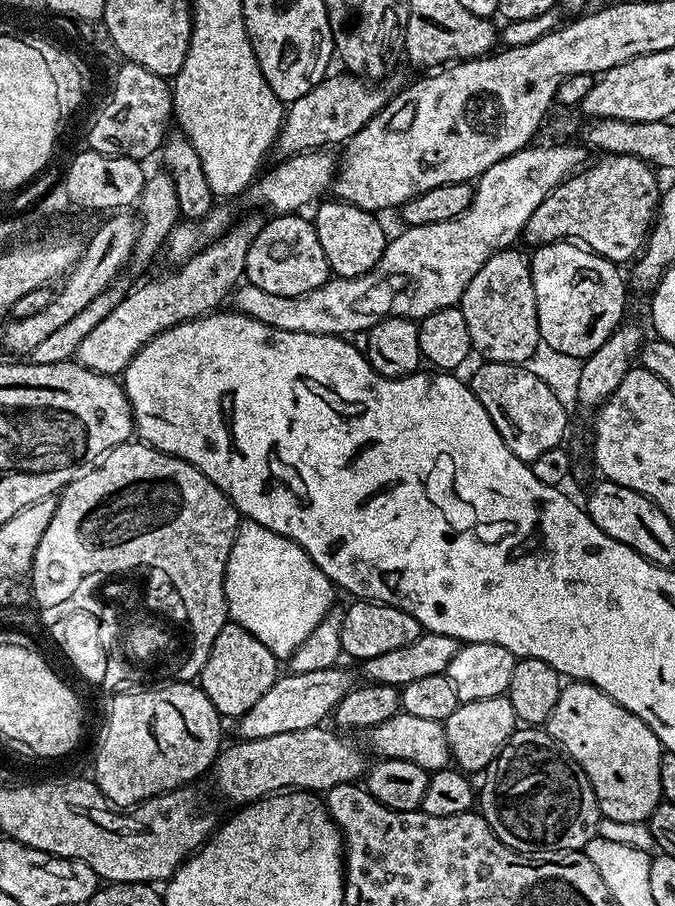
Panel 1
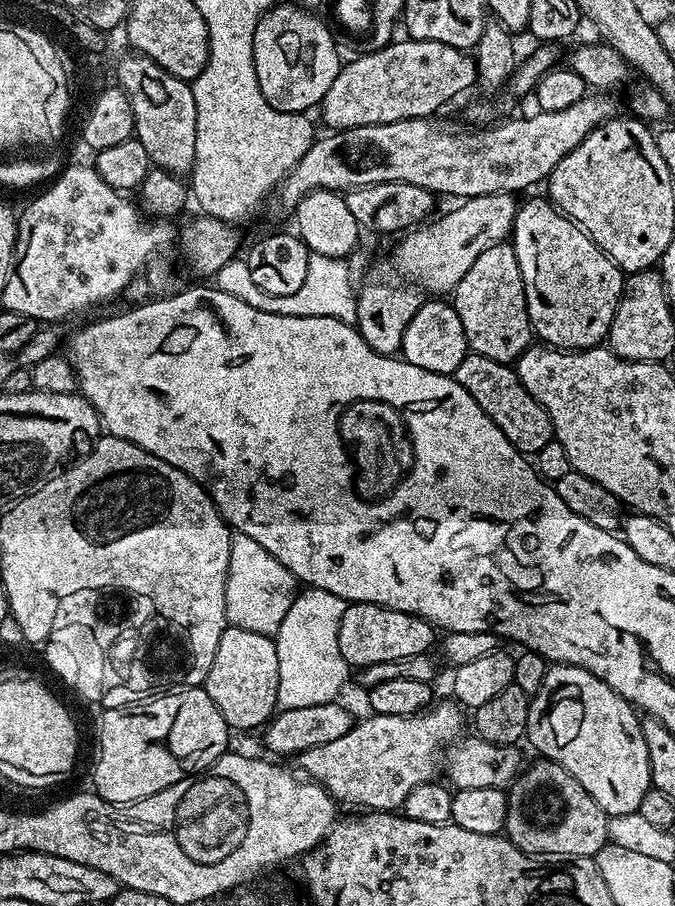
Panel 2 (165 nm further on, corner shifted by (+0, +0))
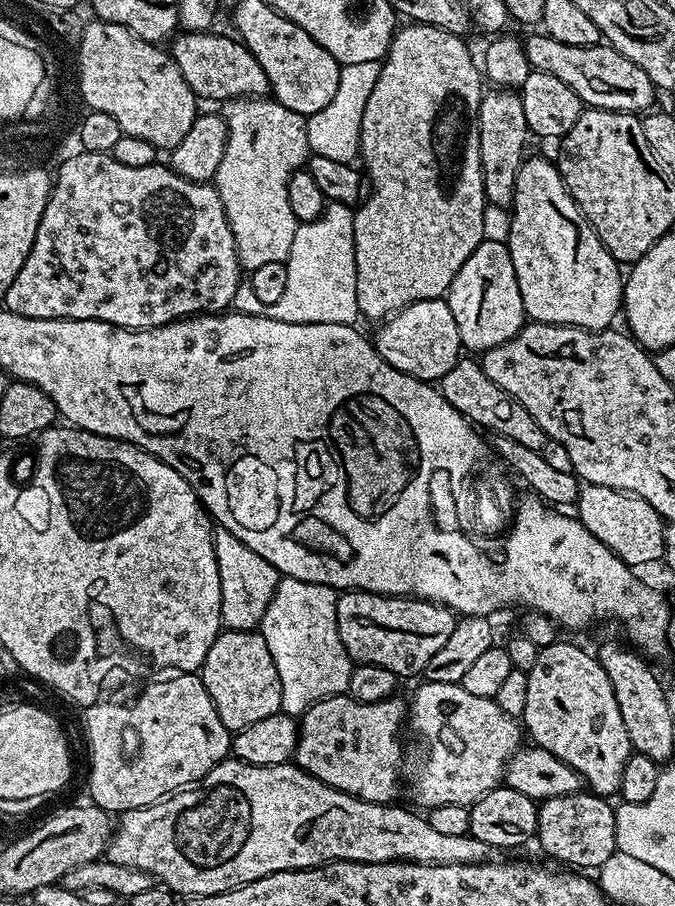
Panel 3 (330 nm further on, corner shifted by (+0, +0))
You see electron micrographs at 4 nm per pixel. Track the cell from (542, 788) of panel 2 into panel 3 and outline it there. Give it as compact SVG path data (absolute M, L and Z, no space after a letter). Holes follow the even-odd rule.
M584 790L550 798L539 805L535 839L540 840L540 848L546 855L560 863L557 865L572 870L599 870L602 862L617 851L615 807L605 797Z

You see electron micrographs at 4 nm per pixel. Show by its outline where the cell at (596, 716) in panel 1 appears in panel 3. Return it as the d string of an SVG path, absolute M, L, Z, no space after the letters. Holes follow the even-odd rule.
M557 642L537 651L534 666L527 674L526 710L522 724L527 735L528 732L532 735L531 743L537 748L550 750L550 754L562 758L562 762L566 762L566 766L570 766L578 773L581 781L595 795L605 798L615 797L620 791L622 769L633 751L630 738L626 734L626 725L622 723L622 710L618 710L610 678L606 670L602 670L600 661L591 651L587 652L576 644Z

